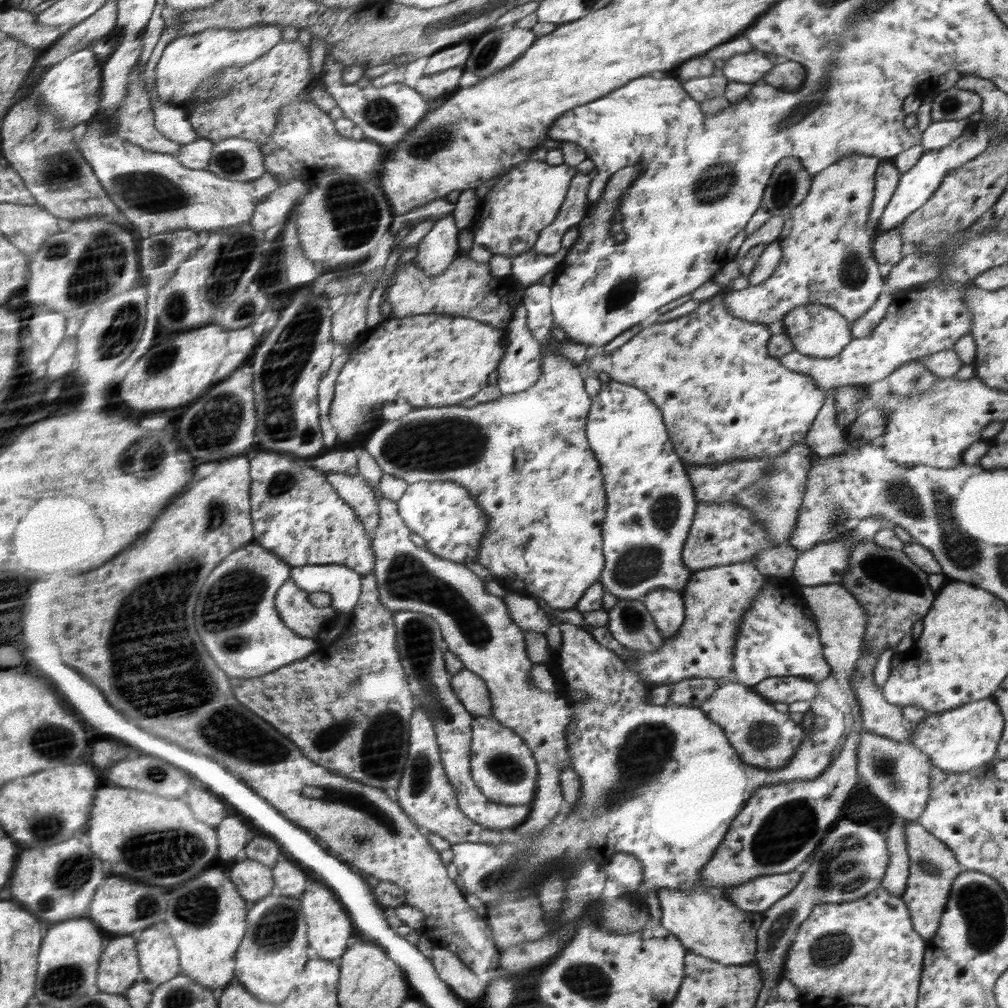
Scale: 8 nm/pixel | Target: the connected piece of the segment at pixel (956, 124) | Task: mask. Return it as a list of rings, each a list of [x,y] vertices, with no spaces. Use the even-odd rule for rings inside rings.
[[[966,117],[962,120],[932,121],[932,124],[920,134],[919,144],[924,151],[936,151],[948,144],[955,143],[968,130],[972,122]]]

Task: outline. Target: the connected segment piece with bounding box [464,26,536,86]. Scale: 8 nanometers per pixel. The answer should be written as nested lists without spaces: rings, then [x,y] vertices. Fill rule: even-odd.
[[[510,26],[494,29],[480,38],[475,38],[476,52],[472,52],[472,60],[466,64],[466,82],[464,86],[472,86],[476,80],[482,80],[500,68],[514,62],[528,46],[535,42],[535,34],[530,29]]]

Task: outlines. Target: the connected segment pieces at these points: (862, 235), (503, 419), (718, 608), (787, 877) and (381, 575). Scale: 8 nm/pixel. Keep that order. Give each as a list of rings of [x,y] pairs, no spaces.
[[[850,155],[812,177],[806,198],[786,216],[785,232],[776,240],[783,250],[783,258],[780,259],[776,271],[762,284],[749,285],[748,288],[726,293],[724,303],[728,313],[740,319],[758,321],[766,325],[783,322],[784,316],[787,316],[792,308],[808,304],[822,304],[834,308],[843,313],[850,323],[871,310],[885,288],[884,274],[872,258],[870,234],[866,229],[874,198],[874,176],[880,161],[878,156]]]
[[[541,282],[536,283],[524,291],[523,305],[526,307],[526,324],[534,338],[539,342],[542,356],[542,373],[538,380],[524,392],[512,395],[502,395],[492,402],[467,406],[466,403],[456,405],[446,405],[445,407],[415,407],[407,415],[394,421],[385,421],[370,435],[364,449],[376,459],[383,473],[392,473],[393,476],[403,478],[409,485],[422,481],[458,481],[471,492],[471,497],[485,510],[485,514],[491,518],[486,530],[486,537],[481,543],[481,552],[478,560],[484,568],[493,574],[493,580],[498,581],[508,592],[522,594],[533,598],[542,598],[550,608],[566,611],[574,609],[576,604],[583,598],[584,592],[596,583],[602,575],[605,565],[603,556],[602,523],[604,510],[606,507],[606,494],[599,462],[594,456],[594,451],[590,448],[587,439],[587,420],[590,412],[591,397],[586,391],[586,375],[581,365],[560,355],[560,353],[550,353],[554,347],[552,344],[552,328],[554,328],[554,315],[552,315],[551,288],[544,286]]]
[[[736,563],[712,567],[694,572],[691,575],[690,583],[684,588],[682,597],[686,604],[686,616],[683,626],[675,636],[665,639],[660,649],[656,651],[642,651],[630,649],[628,662],[624,660],[624,666],[628,666],[640,682],[646,682],[651,689],[658,684],[676,684],[682,680],[691,678],[720,678],[733,672],[732,657],[735,654],[736,635],[740,630],[739,621],[745,616],[748,607],[752,607],[752,599],[764,590],[764,578],[755,567],[755,563]]]
[[[802,872],[754,877],[747,883],[728,887],[722,894],[724,899],[744,911],[768,911],[774,903],[795,890],[801,878]]]
[[[378,486],[372,488],[376,500],[379,501],[379,515],[382,518],[378,528],[372,533],[371,548],[375,551],[375,576],[378,578],[380,604],[392,612],[400,610],[414,610],[422,612],[437,621],[442,636],[448,646],[447,650],[456,654],[458,660],[463,661],[464,668],[483,677],[487,688],[491,692],[492,713],[497,721],[515,730],[532,748],[534,758],[538,762],[539,778],[538,791],[535,800],[530,804],[530,812],[527,818],[513,828],[520,836],[534,836],[542,828],[546,828],[552,820],[559,819],[565,808],[565,798],[560,786],[560,774],[570,768],[573,760],[568,751],[568,726],[572,722],[572,707],[570,701],[555,693],[542,691],[532,685],[530,672],[537,666],[528,657],[524,631],[513,620],[509,613],[508,604],[504,599],[494,596],[486,591],[486,580],[478,577],[465,565],[444,560],[434,553],[429,553],[425,548],[418,548],[410,540],[411,528],[404,523],[399,513],[399,504],[381,494]]]

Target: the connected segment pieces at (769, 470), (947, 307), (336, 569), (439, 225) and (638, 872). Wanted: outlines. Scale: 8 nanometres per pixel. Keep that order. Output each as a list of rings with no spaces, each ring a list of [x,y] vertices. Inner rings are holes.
[[[800,442],[774,460],[746,458],[718,466],[686,464],[686,468],[689,477],[692,478],[693,488],[696,489],[697,505],[719,504],[719,502],[741,504],[761,521],[773,542],[773,547],[776,548],[790,538],[790,530],[796,527],[799,509],[802,508],[803,496],[806,494],[807,476],[811,472],[814,458],[811,449],[804,442]]]
[[[944,279],[946,286],[906,291],[898,294],[889,306],[883,322],[876,326],[872,334],[853,339],[851,344],[832,358],[818,358],[792,350],[780,356],[784,367],[806,374],[814,380],[816,388],[824,393],[832,388],[848,385],[870,385],[891,375],[904,363],[921,360],[928,355],[954,348],[956,341],[965,334],[971,334],[972,314],[966,308],[964,291],[968,283],[954,283]]]
[[[340,564],[296,567],[291,578],[306,592],[328,592],[331,606],[338,612],[351,612],[363,592],[363,576]]]
[[[448,213],[446,216],[437,219],[430,232],[420,240],[420,244],[416,244],[417,255],[414,261],[416,261],[418,267],[424,269],[426,275],[436,276],[442,273],[456,258],[456,252],[458,252],[458,227],[455,216]]]
[[[616,853],[604,864],[607,877],[618,882],[625,892],[642,889],[644,868],[636,856],[628,853]]]

